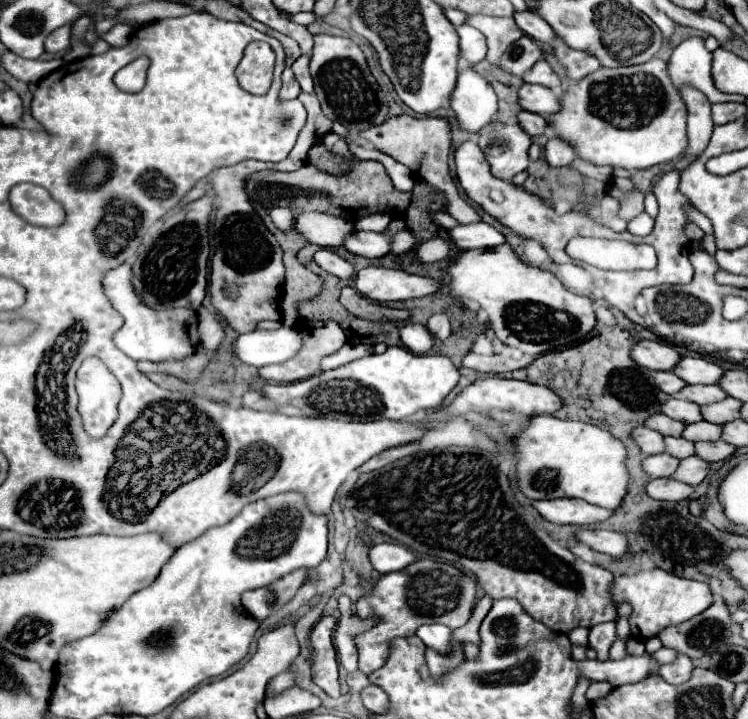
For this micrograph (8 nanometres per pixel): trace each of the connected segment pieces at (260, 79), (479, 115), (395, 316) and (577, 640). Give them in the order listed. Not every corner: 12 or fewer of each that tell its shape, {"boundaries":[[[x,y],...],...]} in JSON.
{"boundaries":[[[250,43],[236,67],[240,87],[252,95],[268,93],[274,51]],[[472,67],[458,73],[450,105],[464,131],[494,121],[498,97]],[[356,289],[342,291],[342,305],[370,321],[404,321],[406,309],[374,303]],[[576,627],[568,633],[574,645],[588,647],[588,629]]]}

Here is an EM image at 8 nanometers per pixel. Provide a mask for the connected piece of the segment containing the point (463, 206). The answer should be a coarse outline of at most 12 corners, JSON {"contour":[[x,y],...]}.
{"contour":[[388,117],[360,137],[446,195],[460,223],[482,217],[450,175],[442,117]]}

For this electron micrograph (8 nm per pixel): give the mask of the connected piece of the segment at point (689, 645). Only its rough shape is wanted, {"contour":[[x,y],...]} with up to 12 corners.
{"contour":[[728,605],[660,631],[664,647],[690,659],[714,653],[732,635]]}

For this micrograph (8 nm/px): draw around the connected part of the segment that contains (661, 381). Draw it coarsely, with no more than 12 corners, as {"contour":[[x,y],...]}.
{"contour":[[672,371],[656,373],[662,391],[676,395],[686,383]]}

